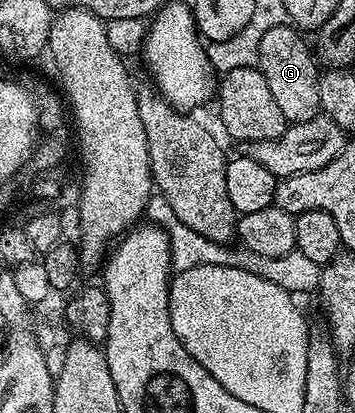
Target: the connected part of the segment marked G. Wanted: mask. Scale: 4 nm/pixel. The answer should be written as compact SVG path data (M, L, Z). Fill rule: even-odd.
M286 24L270 28L263 33L259 42L258 62L261 74L271 88L271 96L275 96L275 104L279 104L279 112L283 112L286 123L292 124L311 120L322 113L319 100L319 67L314 51L301 39L302 31Z

